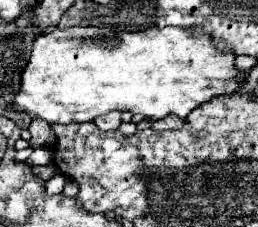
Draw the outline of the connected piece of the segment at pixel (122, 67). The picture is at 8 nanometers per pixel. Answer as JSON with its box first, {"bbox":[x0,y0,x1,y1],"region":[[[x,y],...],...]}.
{"bbox":[16,27,242,125],"region":[[[54,27],[34,41],[32,59],[22,73],[22,87],[16,95],[16,109],[32,117],[42,117],[50,125],[92,121],[108,111],[130,111],[148,119],[164,119],[168,115],[186,119],[192,109],[214,97],[240,93],[242,81],[236,79],[240,73],[242,69],[236,67],[236,55],[232,55],[232,51],[218,51],[212,37],[204,35],[198,27],[150,27],[136,33],[118,31],[114,27]]]}

